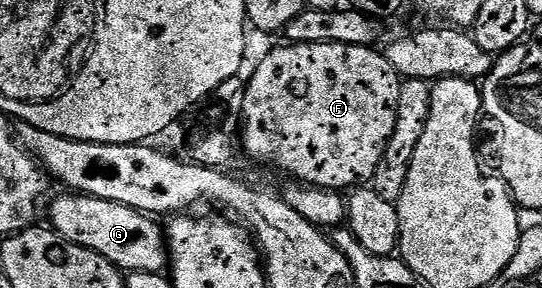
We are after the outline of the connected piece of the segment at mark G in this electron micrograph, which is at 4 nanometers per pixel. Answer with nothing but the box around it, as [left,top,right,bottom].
[47,193,167,272]

